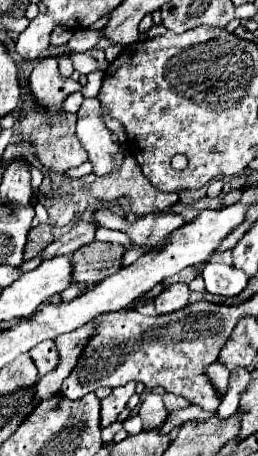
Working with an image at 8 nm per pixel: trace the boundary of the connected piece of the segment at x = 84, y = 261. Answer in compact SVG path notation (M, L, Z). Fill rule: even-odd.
M91 242L71 254L73 282L97 284L121 268L125 248L121 244Z

